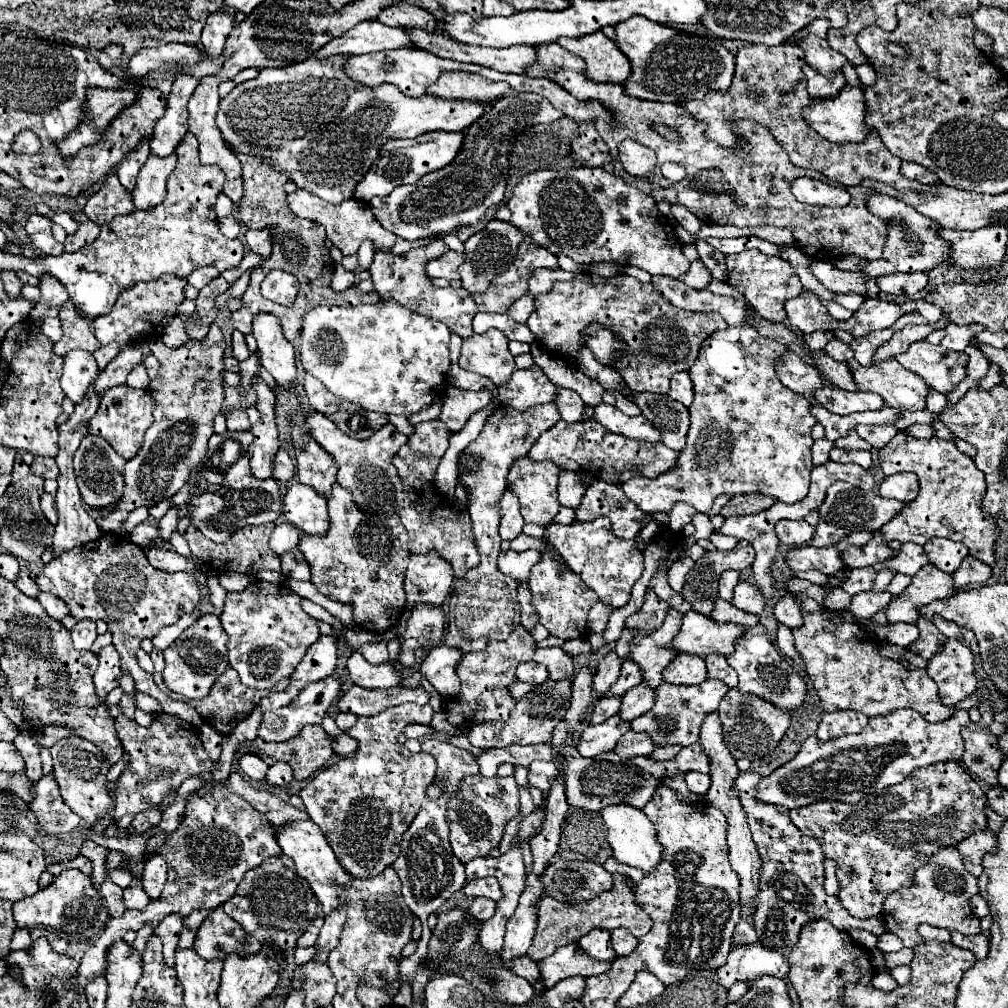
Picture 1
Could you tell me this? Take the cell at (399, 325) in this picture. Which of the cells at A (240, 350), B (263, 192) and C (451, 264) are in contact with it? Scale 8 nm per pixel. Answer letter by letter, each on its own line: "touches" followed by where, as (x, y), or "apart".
A: apart
B: touches (315, 307)
C: apart

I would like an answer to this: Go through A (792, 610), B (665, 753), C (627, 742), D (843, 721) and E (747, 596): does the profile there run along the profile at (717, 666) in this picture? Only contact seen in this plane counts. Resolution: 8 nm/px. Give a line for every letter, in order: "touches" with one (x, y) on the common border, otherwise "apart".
A: apart
B: apart
C: apart
D: apart
E: apart

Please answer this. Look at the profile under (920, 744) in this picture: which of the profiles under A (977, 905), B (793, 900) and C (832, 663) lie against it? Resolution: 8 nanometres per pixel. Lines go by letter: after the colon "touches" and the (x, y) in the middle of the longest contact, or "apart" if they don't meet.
A: apart
B: touches (767, 803)
C: touches (914, 711)

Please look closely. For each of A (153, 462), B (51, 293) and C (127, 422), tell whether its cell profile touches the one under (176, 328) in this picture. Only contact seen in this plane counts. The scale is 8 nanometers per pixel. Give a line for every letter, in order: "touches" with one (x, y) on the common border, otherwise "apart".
A: touches (171, 347)
B: apart
C: apart

